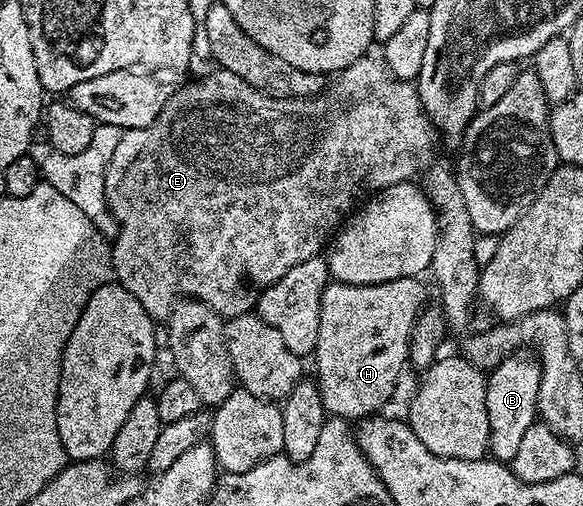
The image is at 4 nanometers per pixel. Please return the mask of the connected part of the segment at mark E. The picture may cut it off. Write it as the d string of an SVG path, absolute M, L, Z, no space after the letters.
M366 53L346 67L334 78L337 79L334 83L332 80L328 90L314 99L276 99L251 89L251 85L235 77L235 73L213 69L210 75L203 76L198 83L189 83L179 88L174 95L172 92L166 98L165 108L159 117L155 117L155 121L151 121L151 125L122 130L121 140L105 175L106 204L118 223L117 236L111 243L113 274L116 282L127 289L127 293L131 293L131 297L135 297L143 309L147 309L153 320L168 320L173 306L182 299L197 299L215 309L226 320L234 319L236 315L250 314L256 308L262 291L279 281L287 269L299 265L299 261L307 261L322 254L331 236L353 214L358 204L378 191L414 178L417 162L427 158L433 147L435 131L421 107L416 86L412 82L395 78L384 58L380 54L373 54Z

